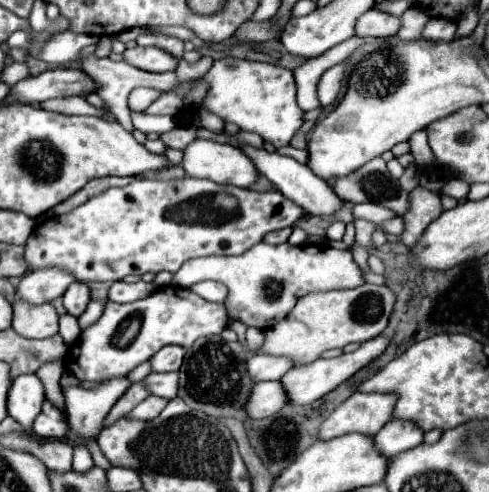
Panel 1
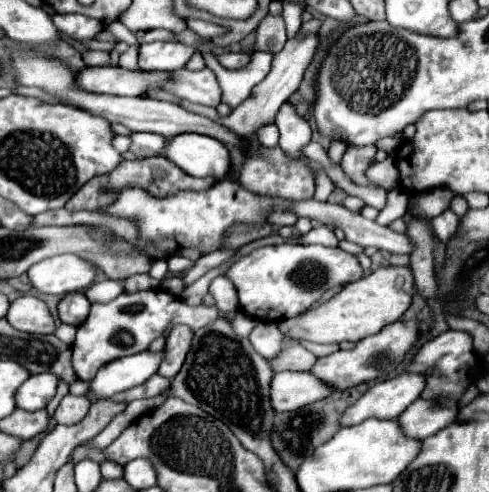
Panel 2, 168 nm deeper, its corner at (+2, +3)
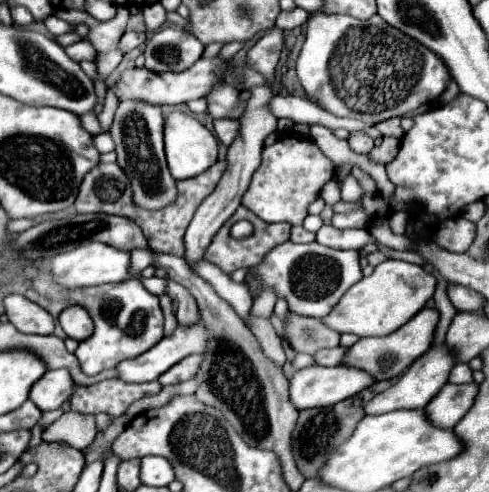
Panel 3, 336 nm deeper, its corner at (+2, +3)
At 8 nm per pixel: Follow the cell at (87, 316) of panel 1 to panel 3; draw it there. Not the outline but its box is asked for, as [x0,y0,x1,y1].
[132,248,154,272]

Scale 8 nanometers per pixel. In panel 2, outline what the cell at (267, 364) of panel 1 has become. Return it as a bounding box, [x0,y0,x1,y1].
[268,342,316,372]

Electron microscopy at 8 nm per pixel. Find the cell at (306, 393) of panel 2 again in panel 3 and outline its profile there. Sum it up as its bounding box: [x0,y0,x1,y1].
[290,366,376,410]

